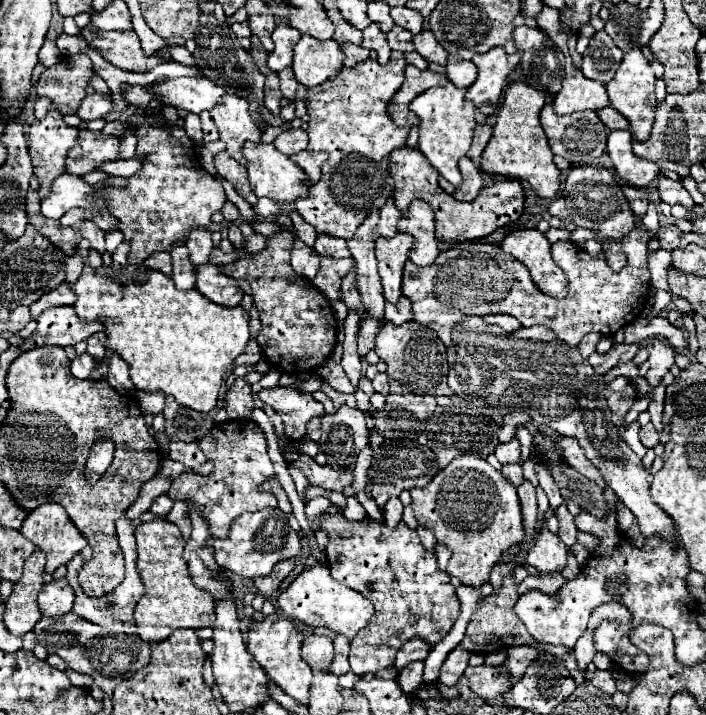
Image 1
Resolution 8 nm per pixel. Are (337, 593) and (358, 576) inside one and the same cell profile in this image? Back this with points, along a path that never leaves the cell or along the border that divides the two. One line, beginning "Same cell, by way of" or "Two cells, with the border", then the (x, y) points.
Two cells, with the border (328, 566), (332, 576), (338, 582), (345, 584), (352, 590), (356, 590), (356, 592), (360, 592), (362, 596), (368, 598), (371, 602)

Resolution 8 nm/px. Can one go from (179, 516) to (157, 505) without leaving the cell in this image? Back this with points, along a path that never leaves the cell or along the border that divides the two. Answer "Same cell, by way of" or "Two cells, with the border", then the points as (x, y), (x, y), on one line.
Two cells, with the border (163, 518), (172, 509), (174, 501)

